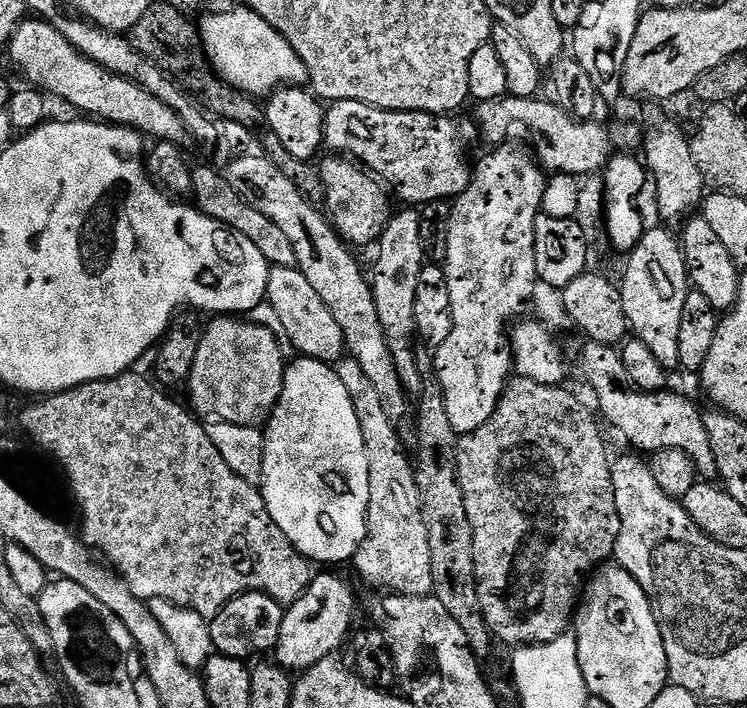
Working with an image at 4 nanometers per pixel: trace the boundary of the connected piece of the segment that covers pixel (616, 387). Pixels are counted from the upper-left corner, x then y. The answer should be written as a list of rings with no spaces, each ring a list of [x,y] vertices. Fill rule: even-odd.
[[[588,340],[580,352],[580,364],[584,367],[584,376],[596,395],[595,407],[600,407],[599,415],[609,420],[640,454],[651,454],[663,448],[682,450],[690,454],[696,464],[696,471],[701,477],[712,478],[717,475],[714,450],[710,446],[710,434],[706,434],[704,417],[701,409],[696,409],[692,400],[679,396],[673,390],[663,392],[642,392],[630,386],[624,375],[622,358],[619,351],[610,345],[600,345]]]

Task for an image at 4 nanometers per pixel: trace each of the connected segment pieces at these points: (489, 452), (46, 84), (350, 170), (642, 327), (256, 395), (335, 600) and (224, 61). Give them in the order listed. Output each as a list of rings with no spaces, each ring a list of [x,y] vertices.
[[[513,375],[500,395],[498,406],[490,418],[478,430],[460,437],[458,442],[458,482],[462,486],[462,498],[466,498],[466,514],[470,514],[470,526],[474,530],[474,570],[476,571],[476,589],[480,599],[480,612],[488,623],[493,637],[511,646],[545,644],[565,635],[574,620],[574,613],[581,599],[584,585],[601,564],[613,559],[620,519],[616,505],[616,491],[612,481],[613,461],[608,460],[608,448],[604,445],[604,436],[596,425],[597,417],[593,409],[583,404],[564,386],[542,386],[542,382],[530,382],[530,378]]]
[[[21,20],[10,41],[11,48],[17,70],[28,79],[25,81],[31,87],[49,97],[57,96],[65,100],[70,107],[80,111],[77,113],[88,118],[99,118],[109,124],[119,124],[121,128],[134,128],[145,137],[153,136],[151,139],[156,142],[165,140],[181,146],[189,143],[187,126],[174,110],[170,110],[170,106],[166,106],[166,102],[158,102],[158,98],[154,98],[154,94],[142,86],[98,66],[74,50],[74,46],[70,46],[70,42],[66,42],[66,38],[62,38],[62,34],[58,34],[58,30],[54,30],[54,26],[45,20]]]
[[[336,154],[327,158],[329,160],[319,161],[318,171],[324,187],[323,207],[331,219],[333,228],[340,239],[353,249],[359,250],[367,244],[375,245],[394,215],[393,201],[385,185],[351,158],[341,158]]]
[[[649,227],[634,251],[627,253],[624,277],[618,280],[622,307],[631,335],[646,342],[646,347],[669,370],[680,368],[678,330],[682,326],[682,306],[690,291],[690,273],[684,264],[684,249],[664,228]]]
[[[240,318],[213,320],[216,321],[209,328],[207,325],[206,331],[200,337],[198,358],[194,358],[194,366],[188,375],[186,391],[188,391],[189,401],[187,400],[187,403],[191,411],[208,422],[233,424],[247,428],[260,428],[267,425],[284,385],[286,359],[284,360],[284,352],[280,349],[281,339],[270,330],[251,322],[245,322]]]
[[[324,570],[321,574],[313,575],[310,586],[293,604],[287,605],[282,630],[278,634],[278,642],[274,649],[275,663],[281,668],[288,669],[292,674],[303,674],[309,668],[313,668],[322,658],[339,653],[339,648],[349,643],[353,635],[354,627],[352,623],[356,620],[356,596],[352,593],[352,588],[340,576],[335,576],[335,571]]]
[[[237,6],[229,12],[207,16],[198,24],[198,40],[204,43],[211,71],[225,84],[231,84],[237,91],[248,93],[253,98],[264,98],[281,86],[300,86],[307,81],[308,68],[302,58],[294,54],[294,46],[290,46],[270,22],[249,8]]]

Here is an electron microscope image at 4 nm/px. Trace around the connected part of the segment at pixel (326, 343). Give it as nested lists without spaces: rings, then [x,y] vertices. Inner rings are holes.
[[[297,267],[272,268],[268,273],[268,294],[266,301],[278,314],[285,330],[285,337],[297,348],[301,357],[320,360],[324,364],[335,365],[345,359],[344,335],[334,319],[334,314],[326,310],[326,302],[318,298],[318,293]]]

